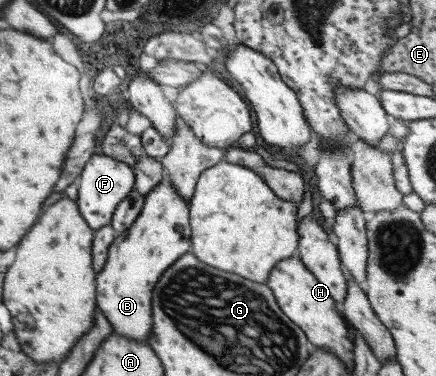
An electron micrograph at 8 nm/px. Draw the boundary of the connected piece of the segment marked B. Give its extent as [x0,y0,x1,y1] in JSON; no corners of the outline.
[95,180,191,342]

